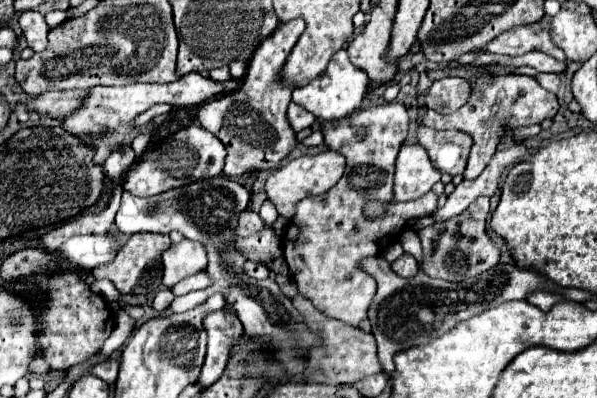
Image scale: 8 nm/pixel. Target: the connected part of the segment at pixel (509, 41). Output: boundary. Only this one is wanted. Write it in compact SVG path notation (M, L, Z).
M536 22L536 24L530 24L530 26L522 26L522 28L514 28L514 30L506 30L502 36L494 38L486 48L463 54L457 61L461 64L468 64L481 51L516 56L516 54L526 54L530 50L546 52L546 54L554 56L558 62L564 62L564 64L568 62L566 54L558 46L552 44L552 40L548 36L548 28L542 22Z

